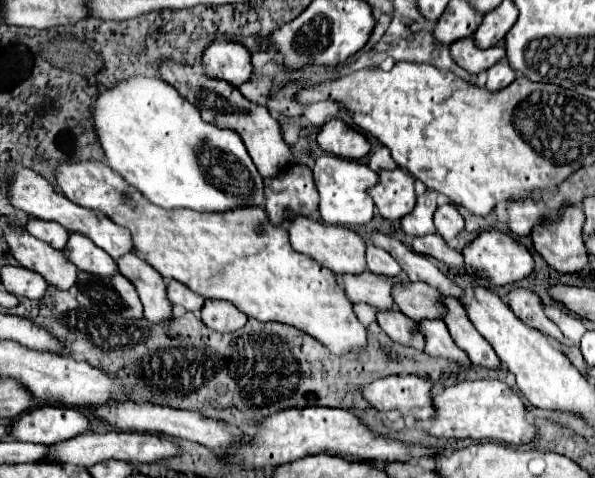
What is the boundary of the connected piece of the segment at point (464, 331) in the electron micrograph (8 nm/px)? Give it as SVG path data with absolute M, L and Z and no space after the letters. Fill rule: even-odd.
M440 294L440 298L442 298L442 306L446 310L442 320L446 322L450 336L454 338L458 348L462 348L468 354L472 364L496 368L500 364L500 358L496 358L496 352L492 350L488 340L472 326L472 322L468 322L468 316L464 314L464 308L460 306L460 302L456 298L448 298L444 294Z

